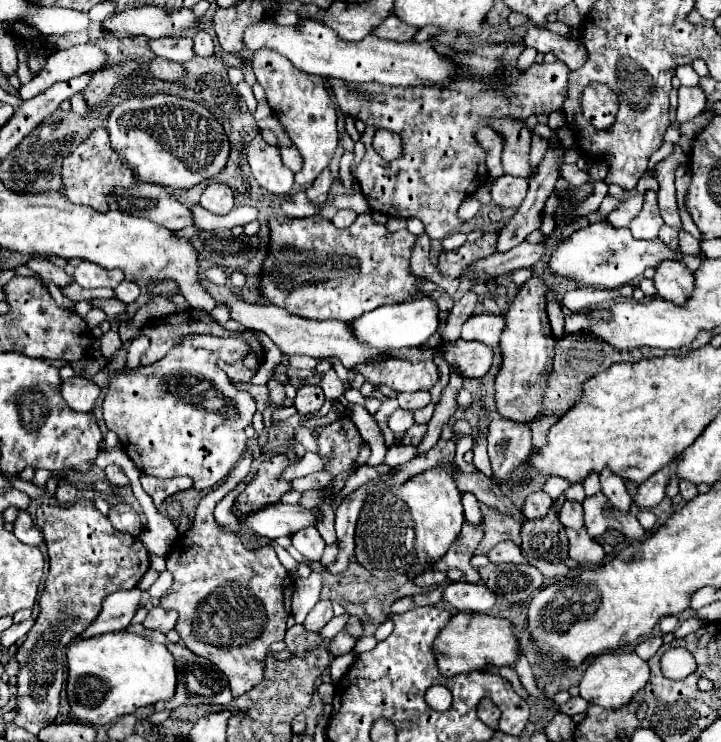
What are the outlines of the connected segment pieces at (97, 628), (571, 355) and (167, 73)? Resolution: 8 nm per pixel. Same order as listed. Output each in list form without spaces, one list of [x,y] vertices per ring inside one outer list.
[[[132,588],[128,592],[114,592],[104,598],[100,616],[78,636],[92,638],[96,634],[108,634],[116,630],[124,630],[134,618],[140,604],[140,590]]]
[[[570,334],[570,336],[564,336],[556,342],[556,348],[554,348],[556,356],[554,356],[554,366],[552,366],[552,372],[548,374],[548,380],[546,380],[546,390],[544,390],[544,412],[540,414],[540,418],[536,418],[536,432],[532,434],[532,444],[534,448],[540,448],[546,444],[546,434],[548,434],[548,426],[544,426],[544,420],[550,416],[550,418],[556,418],[556,416],[562,416],[564,412],[568,412],[568,408],[572,408],[576,404],[576,400],[580,400],[580,392],[582,392],[582,384],[596,376],[598,372],[610,368],[612,364],[616,362],[636,362],[640,358],[650,358],[650,356],[656,356],[658,352],[656,350],[632,350],[632,352],[618,352],[616,348],[610,348],[608,344],[602,344],[600,340],[596,338],[586,338],[582,334]]]
[[[154,58],[150,62],[150,70],[160,78],[160,80],[178,80],[184,76],[184,70],[176,62],[168,62],[164,58]]]

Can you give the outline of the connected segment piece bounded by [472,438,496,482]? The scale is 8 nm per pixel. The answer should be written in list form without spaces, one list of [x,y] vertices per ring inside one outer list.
[[[480,438],[478,440],[478,446],[474,446],[474,466],[486,476],[490,478],[492,482],[496,482],[494,474],[492,474],[492,466],[490,466],[490,460],[488,460],[488,454],[486,454],[486,440]]]

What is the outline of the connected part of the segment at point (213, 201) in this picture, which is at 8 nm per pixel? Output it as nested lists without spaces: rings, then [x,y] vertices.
[[[208,184],[202,192],[200,206],[210,210],[216,216],[226,216],[234,208],[232,190],[224,184]]]

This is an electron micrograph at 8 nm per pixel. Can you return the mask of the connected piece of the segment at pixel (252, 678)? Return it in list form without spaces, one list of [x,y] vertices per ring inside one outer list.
[[[250,452],[244,454],[244,458],[236,464],[236,468],[230,472],[224,484],[220,484],[216,490],[208,492],[196,510],[192,530],[176,542],[172,552],[166,556],[166,570],[174,576],[174,584],[170,590],[160,598],[160,606],[164,610],[176,610],[178,622],[176,632],[180,634],[180,640],[188,650],[192,650],[196,656],[202,656],[216,664],[230,682],[230,692],[234,698],[250,692],[260,680],[264,680],[266,670],[266,648],[272,642],[284,640],[286,634],[286,620],[290,616],[290,574],[284,570],[280,560],[276,558],[276,552],[272,546],[264,546],[260,550],[248,550],[242,540],[236,534],[220,532],[218,524],[212,516],[214,506],[232,490],[236,488],[244,476],[248,474],[252,464]]]

